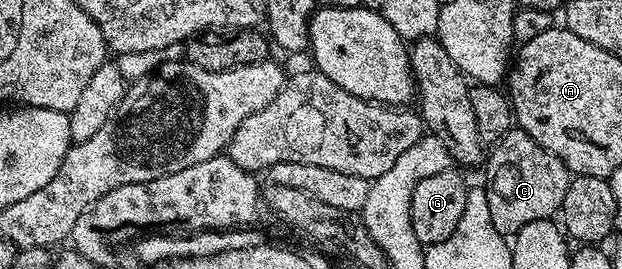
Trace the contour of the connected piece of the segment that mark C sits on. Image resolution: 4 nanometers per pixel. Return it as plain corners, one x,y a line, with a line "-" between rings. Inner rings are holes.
517,127
501,137
493,149
494,154
491,157
489,154
484,165
490,180
485,186
489,214
496,231
510,239
528,223
553,218
561,210
564,191
568,191
572,174
560,158
552,155
552,151
540,147
532,135

